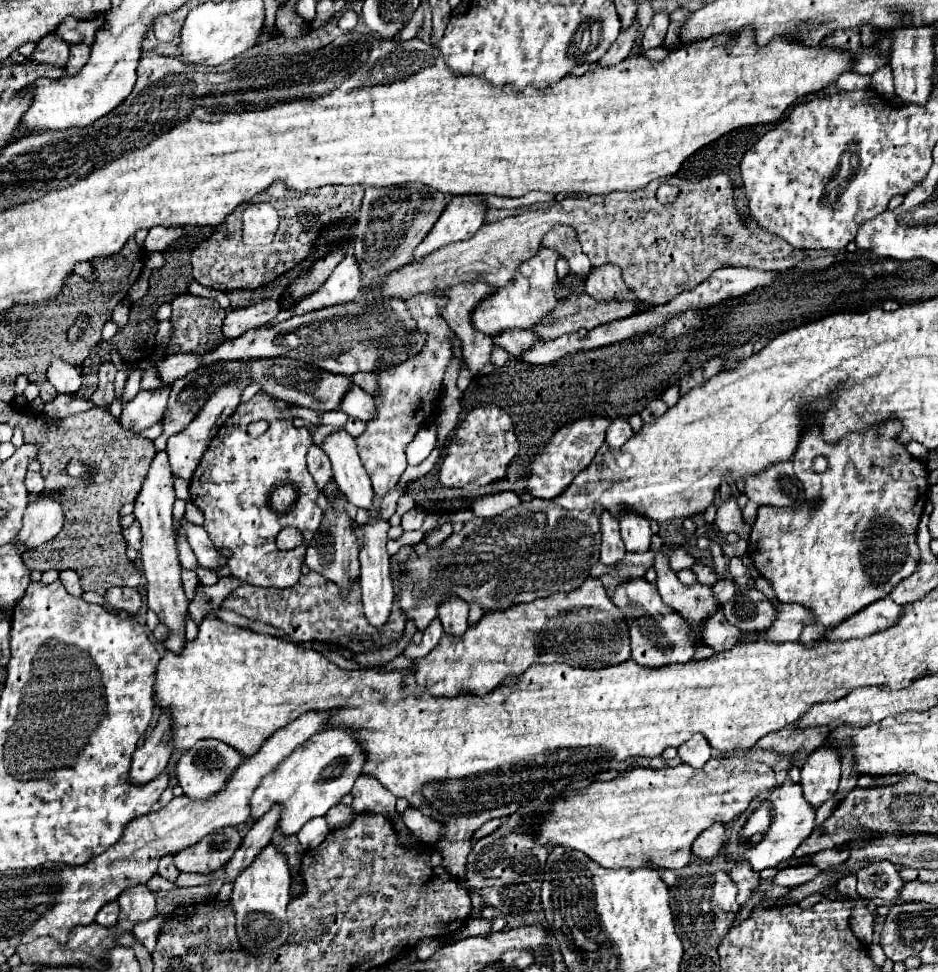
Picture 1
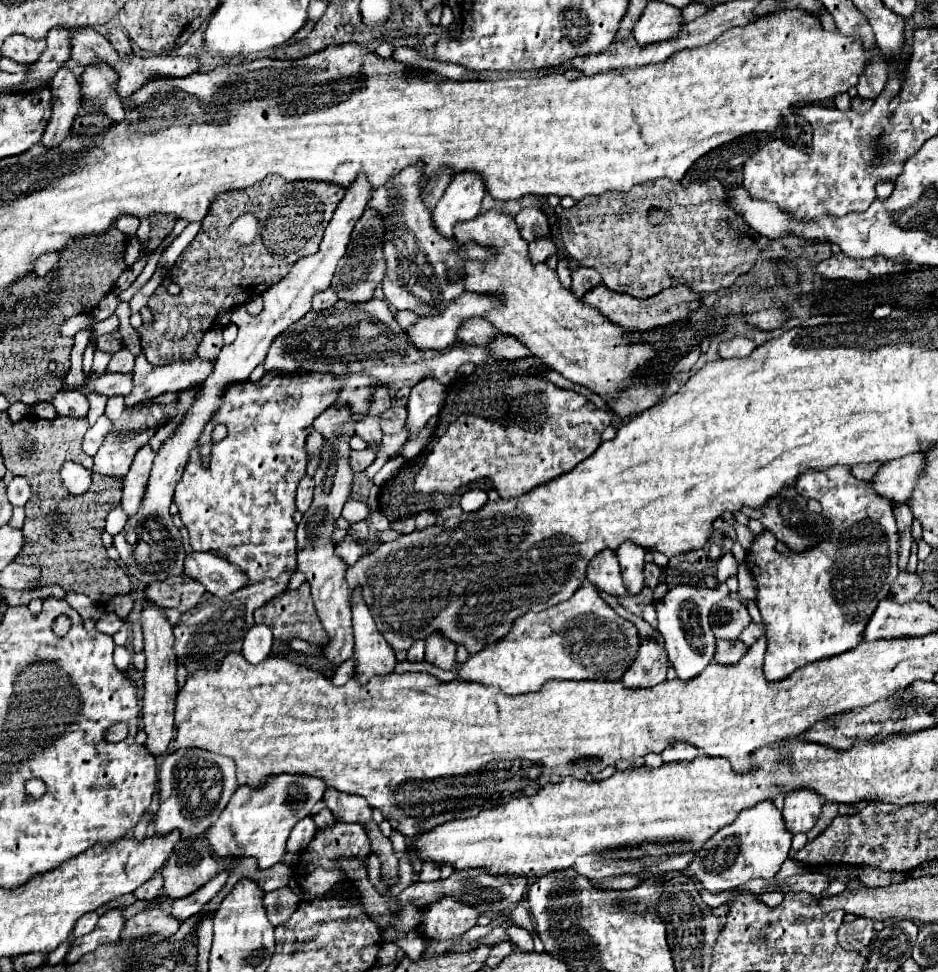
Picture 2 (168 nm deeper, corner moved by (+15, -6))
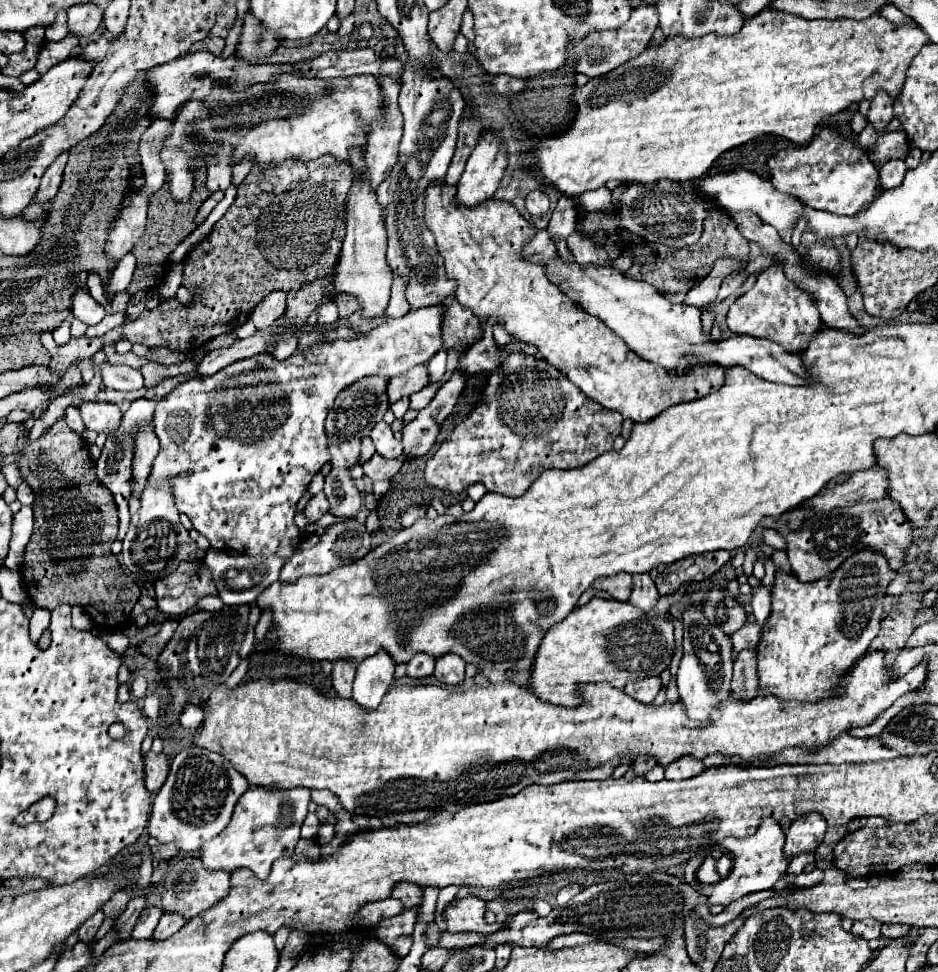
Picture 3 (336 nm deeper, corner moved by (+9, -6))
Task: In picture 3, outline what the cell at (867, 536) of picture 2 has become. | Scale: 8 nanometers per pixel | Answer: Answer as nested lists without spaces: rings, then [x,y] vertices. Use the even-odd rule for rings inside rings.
[[[860,549],[828,577],[808,581],[808,583],[800,581],[792,571],[776,569],[774,589],[772,589],[772,613],[764,623],[762,639],[756,649],[760,685],[784,701],[794,699],[798,703],[818,701],[822,697],[832,695],[842,673],[850,669],[850,663],[854,663],[858,655],[866,653],[872,639],[878,635],[886,587],[896,575],[898,573],[890,569],[888,559],[874,549]]]

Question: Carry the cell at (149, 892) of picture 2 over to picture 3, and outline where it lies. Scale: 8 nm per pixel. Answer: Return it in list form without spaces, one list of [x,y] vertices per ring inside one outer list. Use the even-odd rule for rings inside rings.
[[[146,895],[134,897],[134,899],[128,903],[126,911],[120,915],[120,919],[118,919],[118,923],[116,923],[116,929],[118,929],[118,933],[120,933],[120,939],[128,939],[128,935],[130,935],[134,923],[136,923],[136,919],[138,919],[138,915],[140,915],[140,911],[146,907],[146,899],[148,899]]]

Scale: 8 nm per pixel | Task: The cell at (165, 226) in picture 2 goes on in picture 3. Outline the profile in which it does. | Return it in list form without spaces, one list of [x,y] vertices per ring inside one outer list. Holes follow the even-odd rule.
[[[206,171],[198,173],[198,183],[196,183],[196,189],[194,189],[194,199],[190,199],[190,203],[174,203],[170,199],[170,193],[166,191],[166,185],[162,189],[158,189],[150,197],[146,231],[144,231],[142,239],[138,241],[138,245],[132,249],[132,253],[136,255],[136,271],[134,271],[132,283],[128,287],[130,293],[136,293],[140,289],[154,289],[154,287],[158,287],[164,281],[168,255],[176,249],[178,243],[182,243],[184,237],[188,237],[196,229],[194,217],[196,217],[198,207],[202,205],[202,201],[208,199],[208,197],[210,197],[210,193],[206,191]]]

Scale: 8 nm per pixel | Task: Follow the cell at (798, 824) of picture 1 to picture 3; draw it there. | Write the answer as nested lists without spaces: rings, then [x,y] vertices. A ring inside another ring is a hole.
[[[768,817],[760,819],[758,831],[754,835],[750,835],[746,839],[734,839],[734,837],[724,839],[724,841],[720,841],[720,847],[726,849],[732,855],[732,869],[730,869],[728,877],[724,877],[716,883],[700,883],[696,879],[696,871],[702,865],[704,855],[698,855],[698,857],[690,859],[686,863],[686,871],[684,871],[686,883],[692,883],[698,891],[708,895],[708,905],[716,905],[716,903],[728,905],[728,903],[736,901],[738,897],[748,895],[752,891],[762,891],[762,889],[774,887],[774,883],[786,873],[788,863],[790,863],[790,859],[784,855],[784,831],[782,831],[778,821],[768,819]]]

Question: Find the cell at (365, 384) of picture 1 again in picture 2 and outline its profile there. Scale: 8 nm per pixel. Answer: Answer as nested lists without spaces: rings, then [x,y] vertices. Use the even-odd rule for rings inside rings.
[[[380,387],[374,393],[374,401],[372,401],[372,407],[370,407],[370,415],[380,417],[386,409],[390,409],[390,405],[392,405],[392,399],[388,395],[388,389],[386,387]]]

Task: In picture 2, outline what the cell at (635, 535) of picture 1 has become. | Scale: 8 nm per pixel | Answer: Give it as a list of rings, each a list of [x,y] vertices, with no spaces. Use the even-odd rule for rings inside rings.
[[[626,541],[618,549],[618,561],[622,567],[622,581],[626,595],[638,595],[644,589],[644,549]]]

